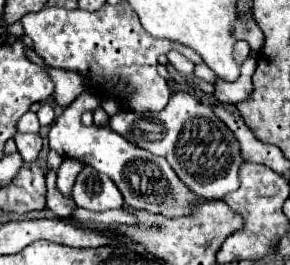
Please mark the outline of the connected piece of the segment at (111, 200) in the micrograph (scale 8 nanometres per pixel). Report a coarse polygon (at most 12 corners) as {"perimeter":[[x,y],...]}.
{"perimeter":[[85,166],[73,186],[77,206],[95,212],[123,206],[107,176]]}

